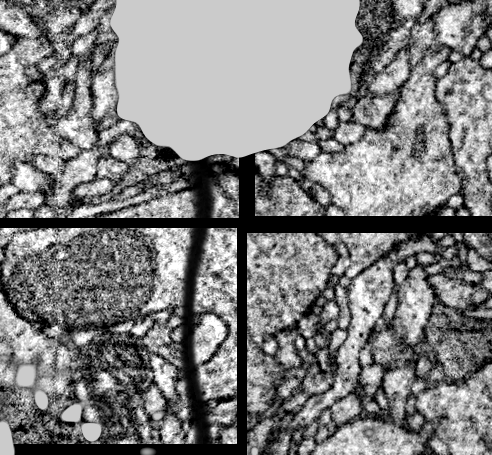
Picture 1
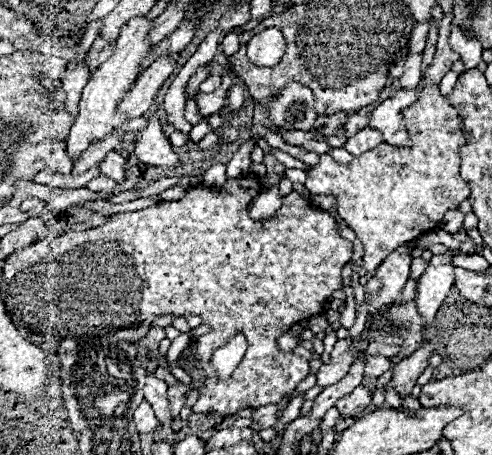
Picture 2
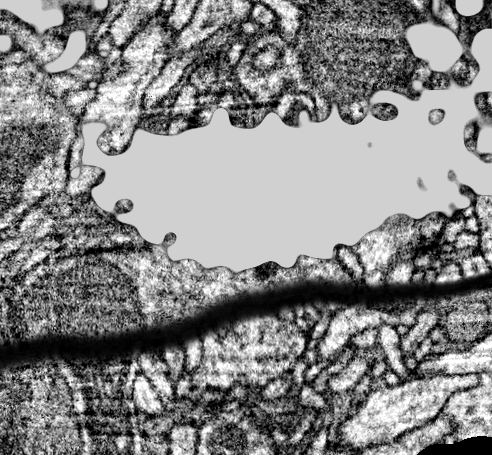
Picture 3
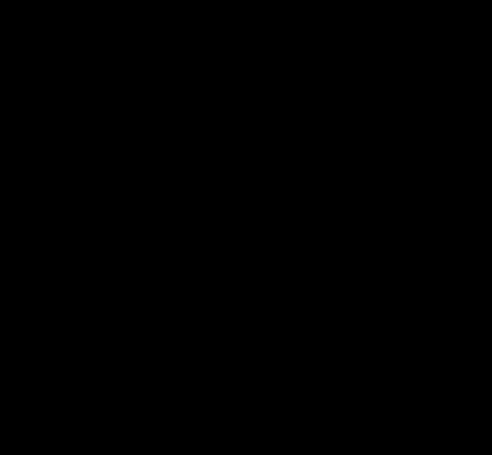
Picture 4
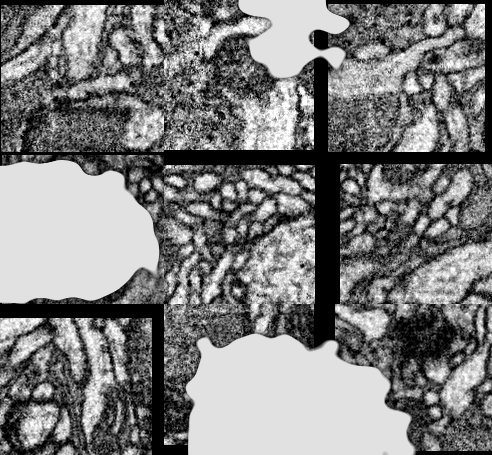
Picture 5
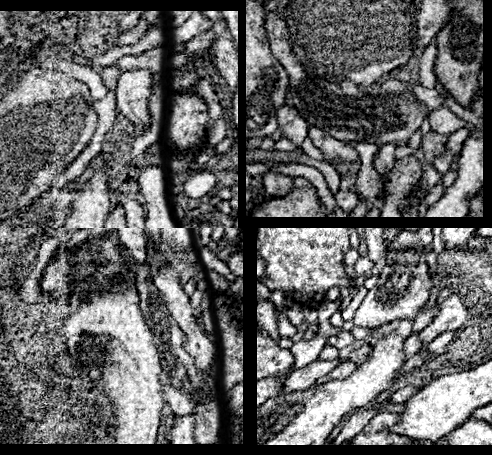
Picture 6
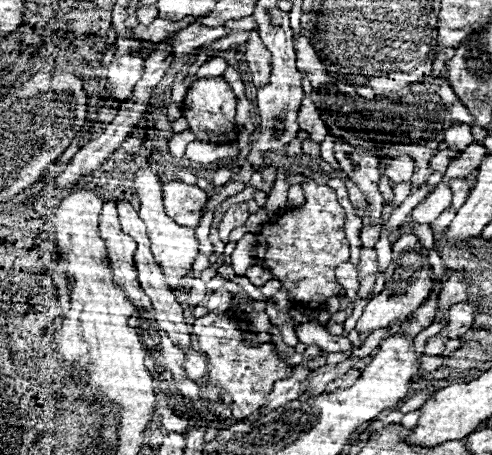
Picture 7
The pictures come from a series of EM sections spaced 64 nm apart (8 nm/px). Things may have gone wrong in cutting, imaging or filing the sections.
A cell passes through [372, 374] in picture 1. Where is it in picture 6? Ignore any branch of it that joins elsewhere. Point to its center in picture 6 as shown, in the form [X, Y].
[344, 339]

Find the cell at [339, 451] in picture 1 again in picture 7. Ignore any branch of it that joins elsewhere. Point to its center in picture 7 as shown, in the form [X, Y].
[455, 412]

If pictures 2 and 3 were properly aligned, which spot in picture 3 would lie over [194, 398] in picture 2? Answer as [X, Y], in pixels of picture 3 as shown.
[190, 370]

